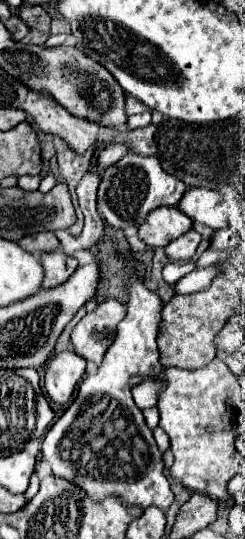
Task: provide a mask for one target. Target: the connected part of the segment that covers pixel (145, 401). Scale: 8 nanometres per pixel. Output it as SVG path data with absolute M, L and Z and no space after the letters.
M146 379L146 381L142 381L140 385L136 385L136 387L132 389L132 395L134 395L136 405L138 405L140 409L152 407L152 403L158 403L160 389L164 389L164 383L158 381L158 379Z

